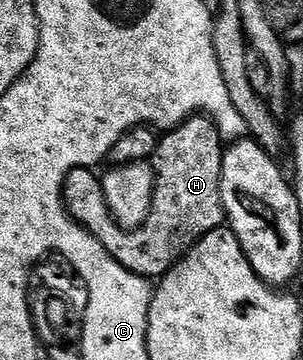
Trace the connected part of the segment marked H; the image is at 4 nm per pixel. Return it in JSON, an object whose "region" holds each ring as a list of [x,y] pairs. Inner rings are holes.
{"region":[[[198,115],[195,117],[189,117],[186,119],[184,123],[178,125],[175,129],[170,129],[168,132],[164,134],[157,142],[157,153],[151,159],[151,164],[154,172],[156,173],[156,185],[154,187],[154,197],[153,197],[153,206],[150,209],[150,214],[147,215],[147,219],[142,223],[139,228],[134,229],[133,231],[124,229],[116,222],[116,219],[112,217],[111,211],[108,209],[105,203],[104,197],[104,187],[102,185],[102,178],[100,176],[95,175],[96,172],[92,168],[88,169],[77,169],[72,170],[67,175],[67,179],[65,180],[65,210],[69,212],[70,217],[73,218],[77,224],[87,230],[88,233],[91,234],[95,239],[99,239],[99,243],[103,243],[103,247],[110,252],[115,260],[118,261],[127,271],[134,273],[137,276],[146,277],[148,279],[160,279],[165,276],[166,273],[169,272],[170,269],[173,268],[174,265],[177,264],[178,261],[181,260],[182,257],[185,256],[186,253],[189,252],[190,249],[193,248],[194,245],[197,244],[198,241],[204,239],[204,237],[210,233],[211,231],[215,231],[216,229],[222,228],[226,224],[227,218],[225,216],[225,208],[223,207],[223,203],[221,202],[221,164],[223,163],[223,159],[225,158],[225,149],[223,148],[223,138],[220,131],[217,130],[217,124],[214,123],[213,118],[206,117],[204,115]]]}

